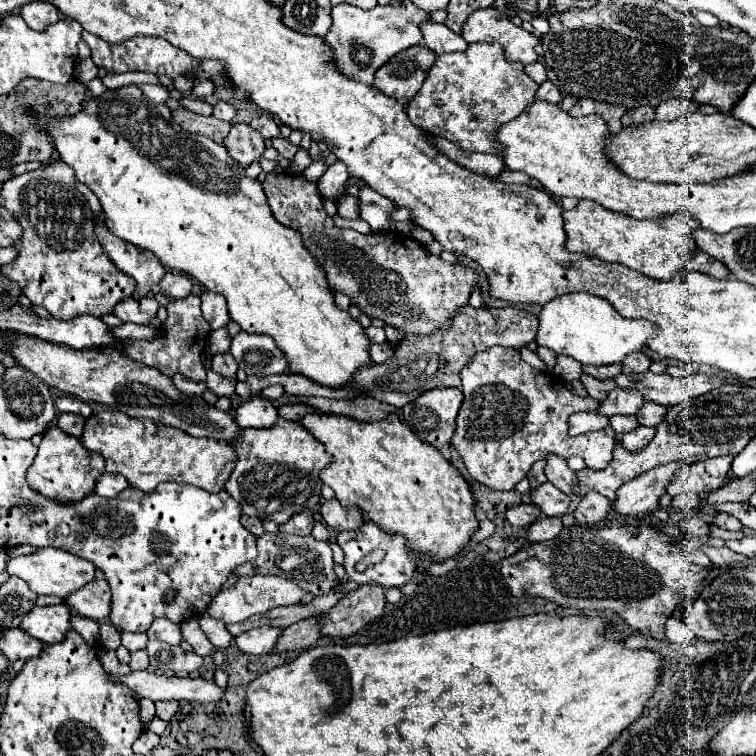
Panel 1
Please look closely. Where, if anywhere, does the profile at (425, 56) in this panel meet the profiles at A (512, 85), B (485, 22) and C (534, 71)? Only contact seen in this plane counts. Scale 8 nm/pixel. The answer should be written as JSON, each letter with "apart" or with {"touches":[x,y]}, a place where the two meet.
{"A":{"touches":[426,78]},"B":"apart","C":"apart"}

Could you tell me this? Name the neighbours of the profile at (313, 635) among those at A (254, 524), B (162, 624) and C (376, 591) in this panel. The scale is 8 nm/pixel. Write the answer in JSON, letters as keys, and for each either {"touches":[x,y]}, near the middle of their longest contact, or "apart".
{"A":"apart","B":"apart","C":{"touches":[320,628]}}

